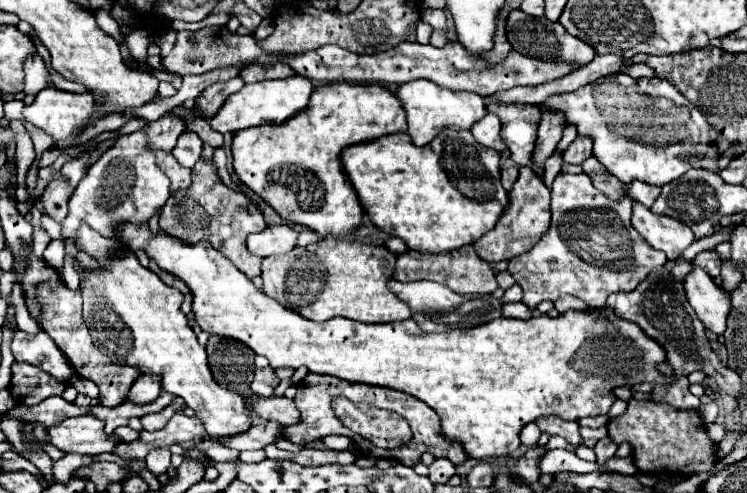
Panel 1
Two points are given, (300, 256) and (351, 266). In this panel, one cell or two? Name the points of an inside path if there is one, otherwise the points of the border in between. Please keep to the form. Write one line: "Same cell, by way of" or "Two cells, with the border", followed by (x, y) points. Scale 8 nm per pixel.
Same cell, by way of (326, 262)

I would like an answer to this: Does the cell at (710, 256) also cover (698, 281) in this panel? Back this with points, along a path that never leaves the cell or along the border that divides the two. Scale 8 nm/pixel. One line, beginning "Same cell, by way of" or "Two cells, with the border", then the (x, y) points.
Two cells, with the border (692, 264), (701, 267), (720, 286)

